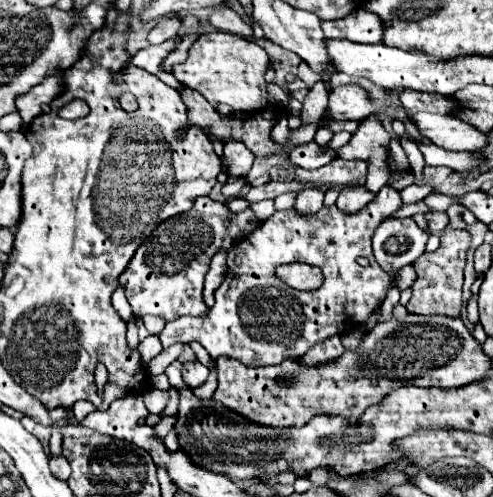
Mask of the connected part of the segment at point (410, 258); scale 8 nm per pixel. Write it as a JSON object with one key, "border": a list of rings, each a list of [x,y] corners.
{"border":[[[389,218],[373,234],[373,254],[379,266],[389,266],[391,276],[399,268],[413,264],[423,252],[429,234],[413,218]]]}

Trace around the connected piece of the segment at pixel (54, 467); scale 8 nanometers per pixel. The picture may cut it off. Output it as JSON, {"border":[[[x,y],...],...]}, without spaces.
{"border":[[[49,456],[49,466],[51,466],[51,472],[53,472],[55,478],[69,480],[71,468],[69,468],[69,462],[63,456]]]}

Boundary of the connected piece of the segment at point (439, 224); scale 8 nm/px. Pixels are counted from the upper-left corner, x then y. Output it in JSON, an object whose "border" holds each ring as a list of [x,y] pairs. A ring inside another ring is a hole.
{"border":[[[427,212],[425,218],[427,218],[427,224],[429,224],[429,230],[427,230],[429,234],[439,234],[439,232],[443,232],[443,230],[447,228],[447,224],[449,224],[447,212]]]}

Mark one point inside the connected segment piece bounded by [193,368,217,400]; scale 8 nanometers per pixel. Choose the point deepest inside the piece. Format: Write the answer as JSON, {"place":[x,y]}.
{"place":[205,392]}

